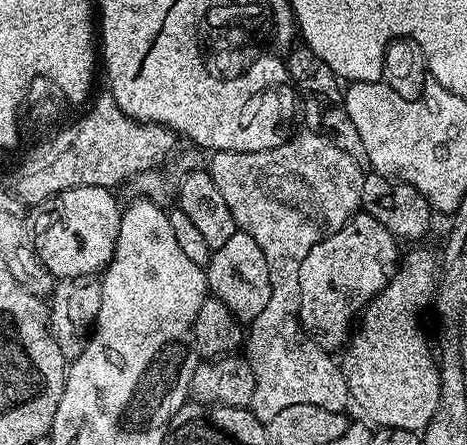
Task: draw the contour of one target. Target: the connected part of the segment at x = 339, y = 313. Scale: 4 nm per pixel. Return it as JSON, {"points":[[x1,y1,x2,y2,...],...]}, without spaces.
{"points":[[357,212,349,221,332,235,328,235,308,255,304,255,304,263,300,263,298,290,300,291,300,307,298,320,302,322,302,331,310,340,315,341,321,349,327,351,341,350,347,344,352,333,352,322,365,309,366,304,390,282,395,269,400,264,399,242,372,215]]}

